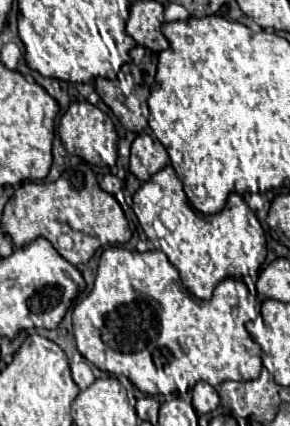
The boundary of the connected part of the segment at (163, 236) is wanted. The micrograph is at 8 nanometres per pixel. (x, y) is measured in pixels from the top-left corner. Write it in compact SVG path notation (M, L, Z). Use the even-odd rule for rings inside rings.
M172 166L162 168L146 184L140 186L140 190L134 194L132 210L138 216L138 222L144 228L148 240L153 243L156 249L162 250L168 256L172 266L176 266L176 270L180 272L182 284L198 298L208 300L212 296L212 290L216 288L216 284L228 276L242 278L242 276L257 275L265 261L266 238L264 230L262 230L256 214L242 200L242 196L230 194L224 210L220 210L218 214L206 216L190 206L184 190L182 190L182 180L178 178L178 174L174 172Z

